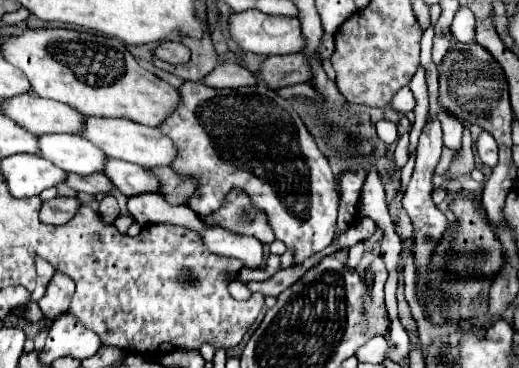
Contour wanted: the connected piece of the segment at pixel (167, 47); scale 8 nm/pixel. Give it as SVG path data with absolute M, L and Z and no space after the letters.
M162 42L156 46L154 54L170 64L186 64L190 60L190 50L182 42Z

